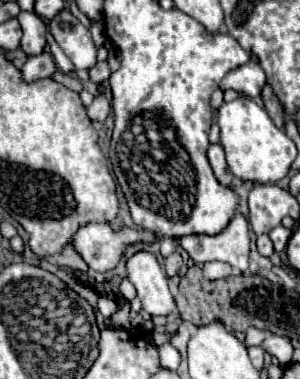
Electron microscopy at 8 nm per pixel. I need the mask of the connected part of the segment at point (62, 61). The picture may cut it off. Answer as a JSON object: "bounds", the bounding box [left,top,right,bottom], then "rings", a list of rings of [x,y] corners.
{"bounds":[45,20,75,73],"rings":[[[45,20],[45,24],[47,27],[47,44],[50,47],[50,53],[52,54],[57,67],[64,73],[75,71],[75,67],[71,60],[69,60],[51,35],[49,30],[49,20]]]}

